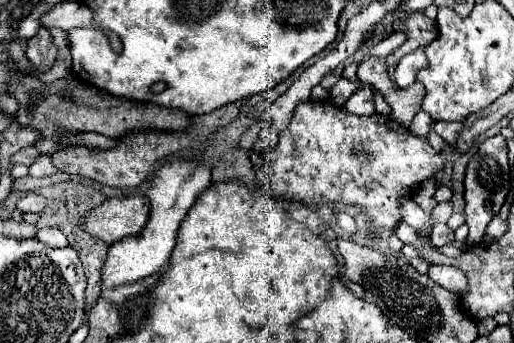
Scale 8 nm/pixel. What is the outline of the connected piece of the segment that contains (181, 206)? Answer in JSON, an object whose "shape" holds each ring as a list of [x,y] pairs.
{"shape":[[[178,158],[170,164],[164,164],[158,172],[156,178],[148,190],[148,200],[150,200],[150,222],[142,228],[142,234],[124,238],[122,242],[114,242],[108,248],[108,258],[102,268],[102,290],[114,288],[120,284],[132,284],[138,282],[140,278],[152,276],[158,272],[170,258],[174,244],[176,244],[176,234],[180,222],[186,218],[190,206],[196,202],[196,198],[212,184],[210,176],[210,166],[202,164],[200,160],[184,160]]]}

